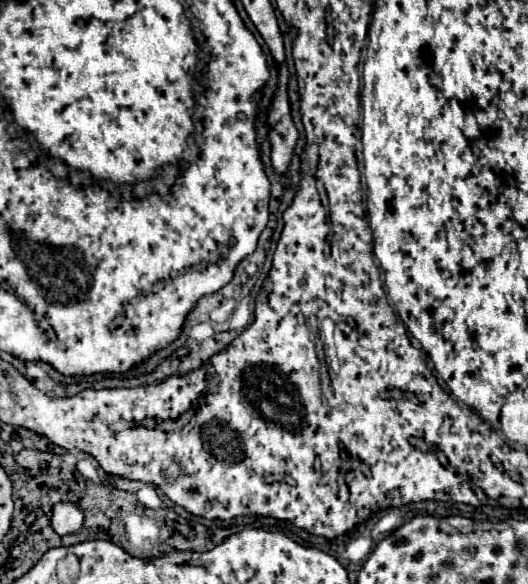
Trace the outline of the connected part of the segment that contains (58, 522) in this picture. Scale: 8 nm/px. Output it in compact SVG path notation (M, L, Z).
M58 502L54 504L50 520L56 534L76 534L84 526L84 512L74 502Z

